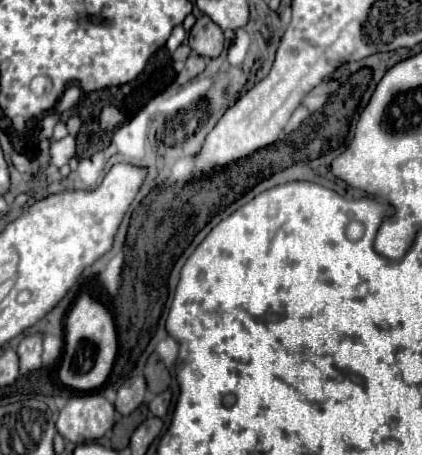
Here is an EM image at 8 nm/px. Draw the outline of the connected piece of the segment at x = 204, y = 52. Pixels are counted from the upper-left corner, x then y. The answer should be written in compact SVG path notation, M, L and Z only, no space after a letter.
M203 15L197 19L195 27L189 33L189 45L197 55L215 59L223 51L223 31L209 17Z

